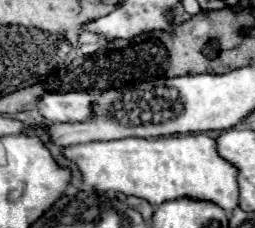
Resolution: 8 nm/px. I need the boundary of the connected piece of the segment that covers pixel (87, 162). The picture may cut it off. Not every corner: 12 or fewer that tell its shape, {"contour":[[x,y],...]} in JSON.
{"contour":[[208,134],[68,146],[84,182],[158,206],[238,208]]}

